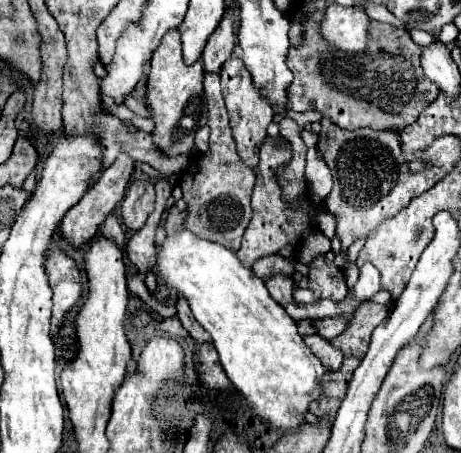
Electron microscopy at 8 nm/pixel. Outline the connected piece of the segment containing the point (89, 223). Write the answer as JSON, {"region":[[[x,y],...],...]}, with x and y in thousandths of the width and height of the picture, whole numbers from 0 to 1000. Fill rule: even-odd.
{"region":[[[260,331],[260,340],[247,353],[247,362],[234,375],[226,375],[213,389],[213,397],[200,406],[200,415],[178,433],[178,442],[143,468],[143,477],[134,486],[134,517],[139,517],[139,525],[148,525],[165,547],[178,543],[182,534],[200,530],[208,521],[213,503],[221,499],[221,490],[230,486],[230,477],[265,446],[286,380],[291,380],[291,353],[286,353],[286,344],[278,344],[269,331]]]}

